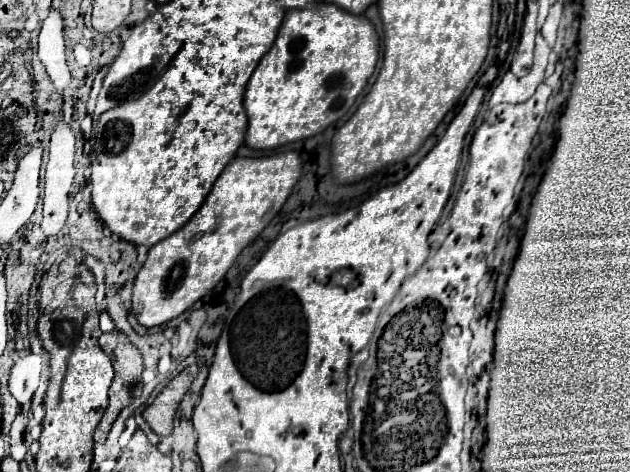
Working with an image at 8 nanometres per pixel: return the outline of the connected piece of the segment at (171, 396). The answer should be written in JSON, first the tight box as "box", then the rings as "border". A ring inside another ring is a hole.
{"box":[143,364,197,436],"border":[[[197,364],[187,366],[185,370],[181,370],[163,390],[161,394],[155,398],[155,402],[151,406],[145,408],[143,418],[145,422],[151,426],[151,430],[157,436],[169,436],[173,430],[173,420],[175,420],[175,412],[183,400],[183,396],[187,394],[191,382],[197,376]]]}

